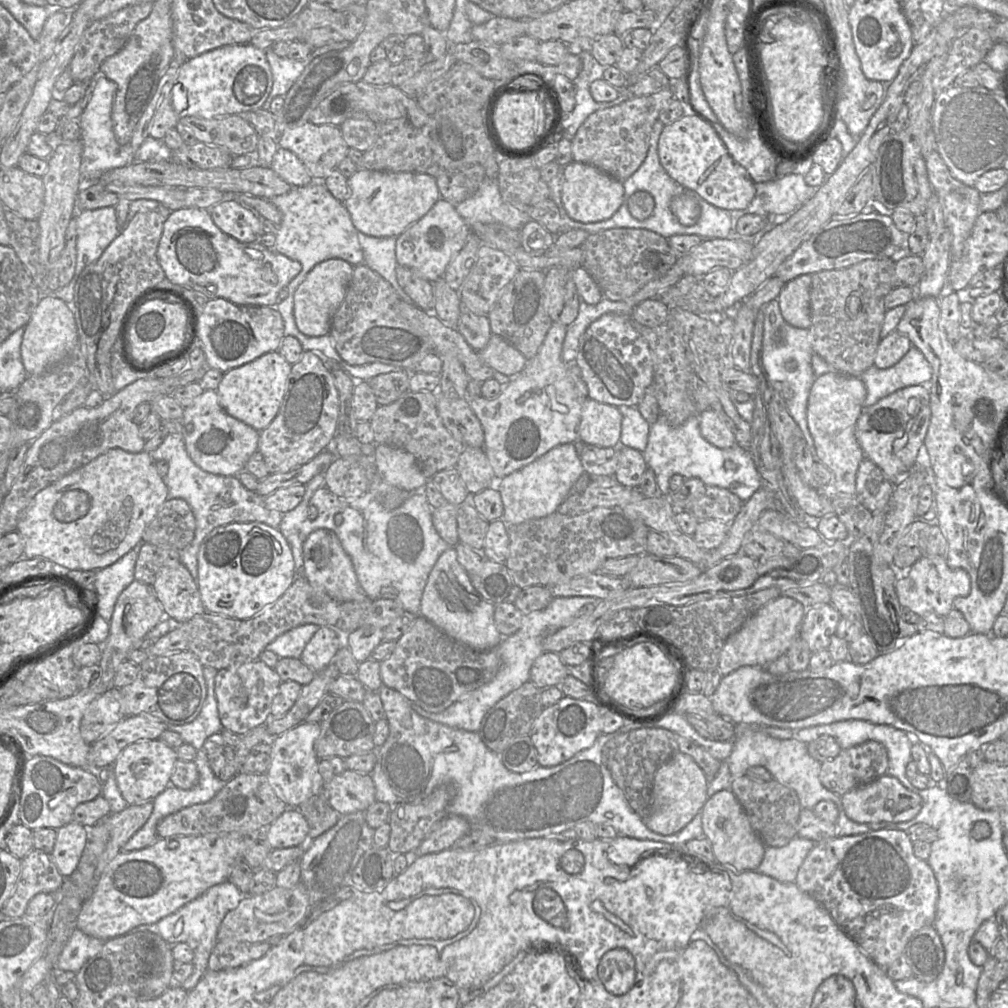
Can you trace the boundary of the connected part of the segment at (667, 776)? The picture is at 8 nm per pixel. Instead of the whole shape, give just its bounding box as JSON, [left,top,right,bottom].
[644,753,708,835]

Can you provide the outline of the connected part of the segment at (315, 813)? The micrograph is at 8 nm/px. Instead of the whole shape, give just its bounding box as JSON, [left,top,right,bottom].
[295,792,342,841]

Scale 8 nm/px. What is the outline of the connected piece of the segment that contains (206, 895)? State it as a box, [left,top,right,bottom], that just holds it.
[130,881,244,991]

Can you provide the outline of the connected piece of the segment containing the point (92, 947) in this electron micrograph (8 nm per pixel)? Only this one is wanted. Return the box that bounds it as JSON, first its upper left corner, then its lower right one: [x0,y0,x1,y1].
[53,929,104,980]

